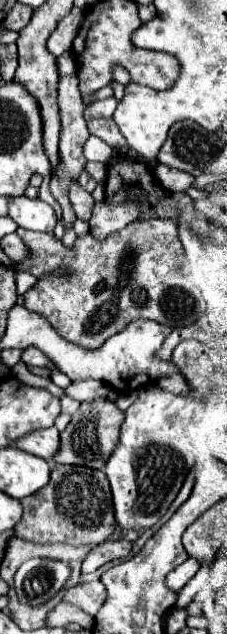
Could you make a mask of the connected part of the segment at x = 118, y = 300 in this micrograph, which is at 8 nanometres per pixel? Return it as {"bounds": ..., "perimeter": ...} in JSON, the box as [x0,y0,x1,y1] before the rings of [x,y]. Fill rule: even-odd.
{"bounds":[17,218,206,348],"perimeter":[[[168,218],[134,220],[106,240],[96,240],[90,232],[82,234],[72,248],[66,248],[54,233],[18,228],[29,256],[17,267],[38,278],[24,294],[24,306],[46,316],[62,338],[84,348],[92,348],[94,338],[104,344],[138,318],[156,320],[170,328],[194,324],[206,312],[206,302],[200,290],[196,292],[184,278],[186,258],[176,228],[176,222]],[[56,268],[70,268],[74,274],[50,276],[48,272]]]}

